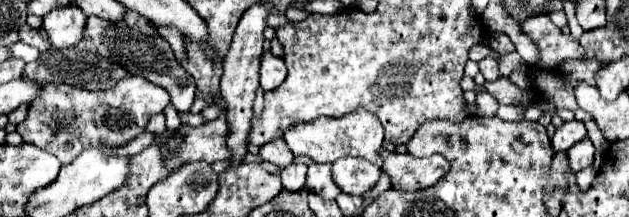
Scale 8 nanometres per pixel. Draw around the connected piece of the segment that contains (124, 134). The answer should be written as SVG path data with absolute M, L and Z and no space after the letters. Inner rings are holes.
M126 76L120 82L116 82L112 88L108 90L86 90L86 88L76 88L76 86L68 86L68 84L48 84L44 88L44 94L40 96L40 102L34 102L32 106L28 106L28 116L16 126L16 132L22 136L24 142L36 144L38 148L58 156L58 160L62 164L72 162L86 146L90 144L112 144L112 146L120 146L126 144L130 140L134 140L138 134L144 132L146 122L150 120L150 116L162 112L166 108L166 104L170 102L168 92L140 76ZM58 114L64 120L64 128L56 130L52 126L52 116Z

